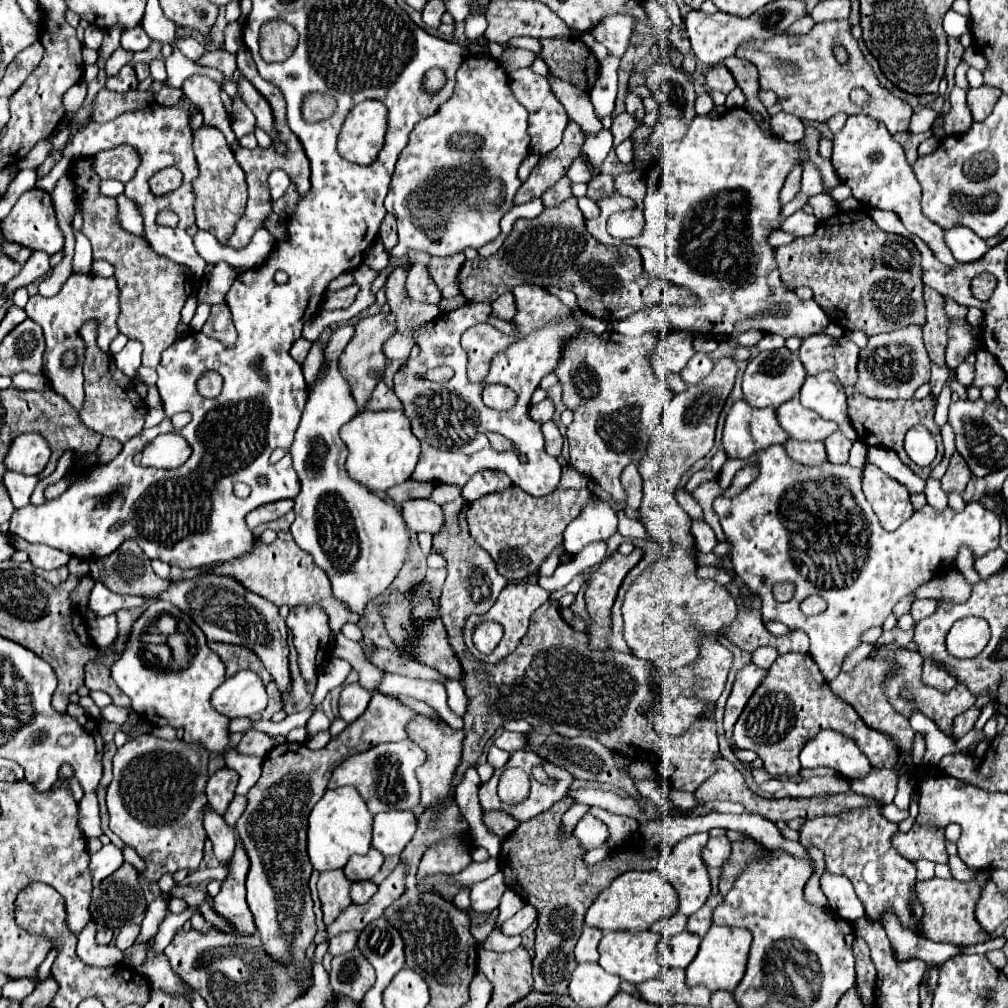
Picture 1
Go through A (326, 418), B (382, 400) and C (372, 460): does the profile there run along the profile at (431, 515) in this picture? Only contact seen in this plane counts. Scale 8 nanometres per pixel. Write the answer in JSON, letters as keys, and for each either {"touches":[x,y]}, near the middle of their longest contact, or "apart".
{"A":{"touches":[403,519]},"B":"apart","C":"apart"}

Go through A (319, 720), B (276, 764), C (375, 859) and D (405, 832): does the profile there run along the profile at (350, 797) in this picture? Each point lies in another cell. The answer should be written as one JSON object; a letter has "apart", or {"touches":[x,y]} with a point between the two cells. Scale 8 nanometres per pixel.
{"A":"apart","B":{"touches":[307,829]},"C":{"touches":[356,854]},"D":{"touches":[371,830]}}

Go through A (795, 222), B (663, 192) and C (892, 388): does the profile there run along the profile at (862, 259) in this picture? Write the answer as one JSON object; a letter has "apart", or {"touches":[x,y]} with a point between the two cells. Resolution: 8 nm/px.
{"A":{"touches":[809,234]},"B":{"touches":[779,273]},"C":{"touches":[896,329]}}

